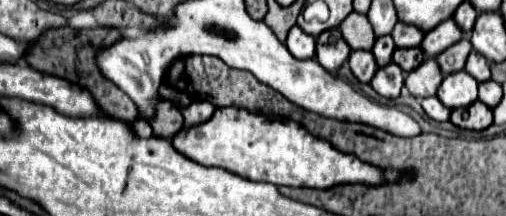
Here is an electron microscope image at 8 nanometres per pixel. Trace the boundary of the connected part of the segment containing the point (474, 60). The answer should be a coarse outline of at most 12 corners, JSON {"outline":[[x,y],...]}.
{"outline":[[470,53],[464,69],[478,83],[490,79],[490,65],[480,53]]}

